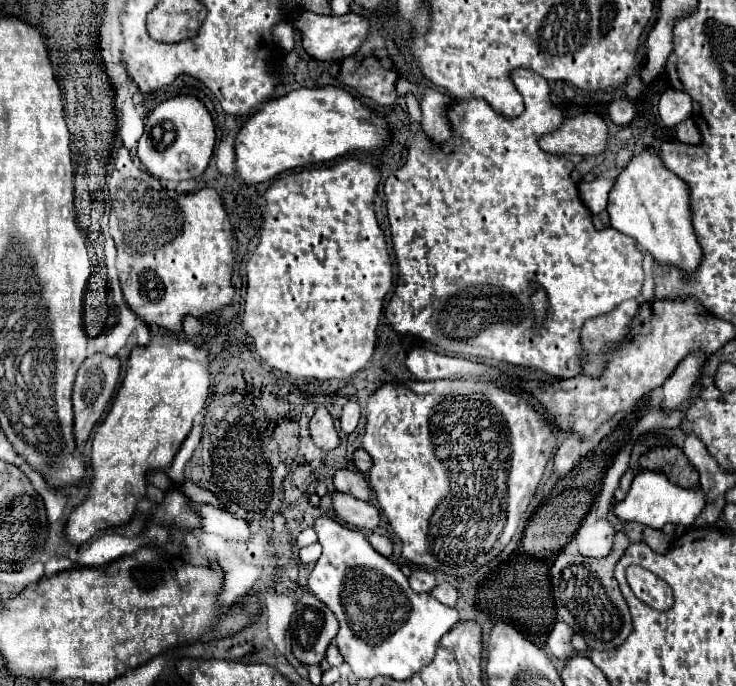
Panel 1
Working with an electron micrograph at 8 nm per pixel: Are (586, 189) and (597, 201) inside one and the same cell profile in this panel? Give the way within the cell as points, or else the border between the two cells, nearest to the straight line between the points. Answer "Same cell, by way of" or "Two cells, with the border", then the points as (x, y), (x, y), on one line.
Same cell, by way of (593, 193)

